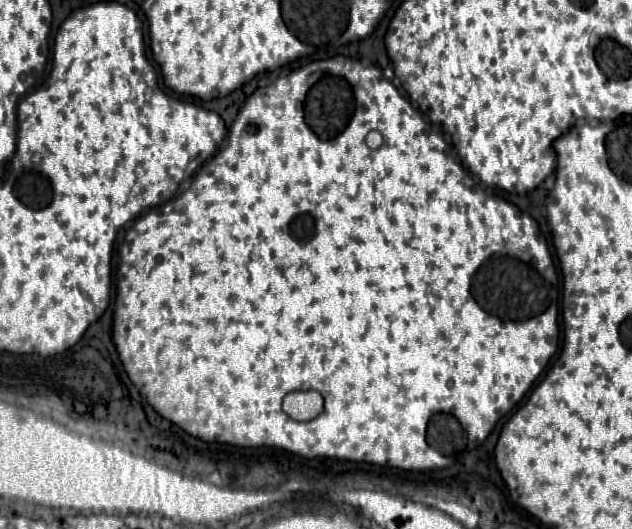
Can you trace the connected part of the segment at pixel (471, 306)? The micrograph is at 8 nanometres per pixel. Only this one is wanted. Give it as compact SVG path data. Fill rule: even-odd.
M334 56L325 60L310 61L299 68L285 65L284 69L292 69L289 72L279 75L279 77L264 88L258 88L248 100L246 106L238 112L230 132L228 132L228 142L226 146L216 152L192 178L192 184L186 192L174 196L168 200L162 208L158 210L148 210L142 214L128 234L124 236L124 242L120 246L120 264L116 270L116 302L114 304L114 316L112 327L112 338L120 356L120 362L132 380L132 384L140 390L140 394L148 400L148 404L166 420L174 422L188 434L206 440L206 442L226 442L234 446L276 446L282 450L288 450L292 454L304 456L304 458L344 458L344 460L354 460L354 462L370 462L370 464L388 464L394 468L402 470L432 470L432 468L446 468L448 464L454 462L454 442L458 448L472 450L480 442L486 440L486 436L492 432L494 424L503 416L507 415L530 390L534 380L540 376L540 372L546 368L550 358L554 356L558 348L558 278L556 270L552 266L552 258L548 252L548 244L544 236L540 234L536 222L522 212L518 206L506 202L500 196L488 196L486 190L480 186L480 182L462 166L456 158L454 152L442 150L440 148L440 138L430 132L428 124L424 122L422 114L414 110L414 106L396 90L396 86L384 78L382 70L376 66L362 66L354 58L346 56ZM378 130L384 138L382 146L378 150L370 150L366 146L366 134ZM288 390L318 390L324 398L324 412L320 412L316 418L308 422L296 422L292 420L282 408L280 402L288 394Z

